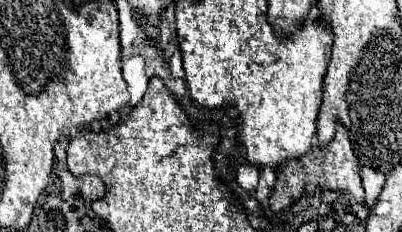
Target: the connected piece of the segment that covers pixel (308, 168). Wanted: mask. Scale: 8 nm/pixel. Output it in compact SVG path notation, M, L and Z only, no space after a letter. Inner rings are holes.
M338 125L338 131L334 135L334 143L330 143L326 149L314 147L310 155L298 159L298 161L286 161L276 171L276 185L270 193L270 209L274 213L282 213L284 209L290 209L300 197L306 195L306 187L322 187L322 191L344 191L354 197L356 203L366 203L366 193L360 179L360 163L352 153L350 137L342 125Z

